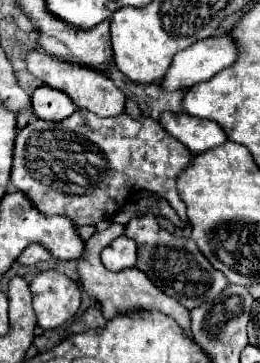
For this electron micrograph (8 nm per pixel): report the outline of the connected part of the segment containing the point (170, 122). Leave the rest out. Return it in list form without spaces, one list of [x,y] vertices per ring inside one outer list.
[[[163,112],[159,116],[159,122],[167,134],[183,142],[193,154],[201,154],[209,148],[221,146],[227,140],[221,126],[203,118],[195,118],[185,112],[179,112],[179,114]]]

